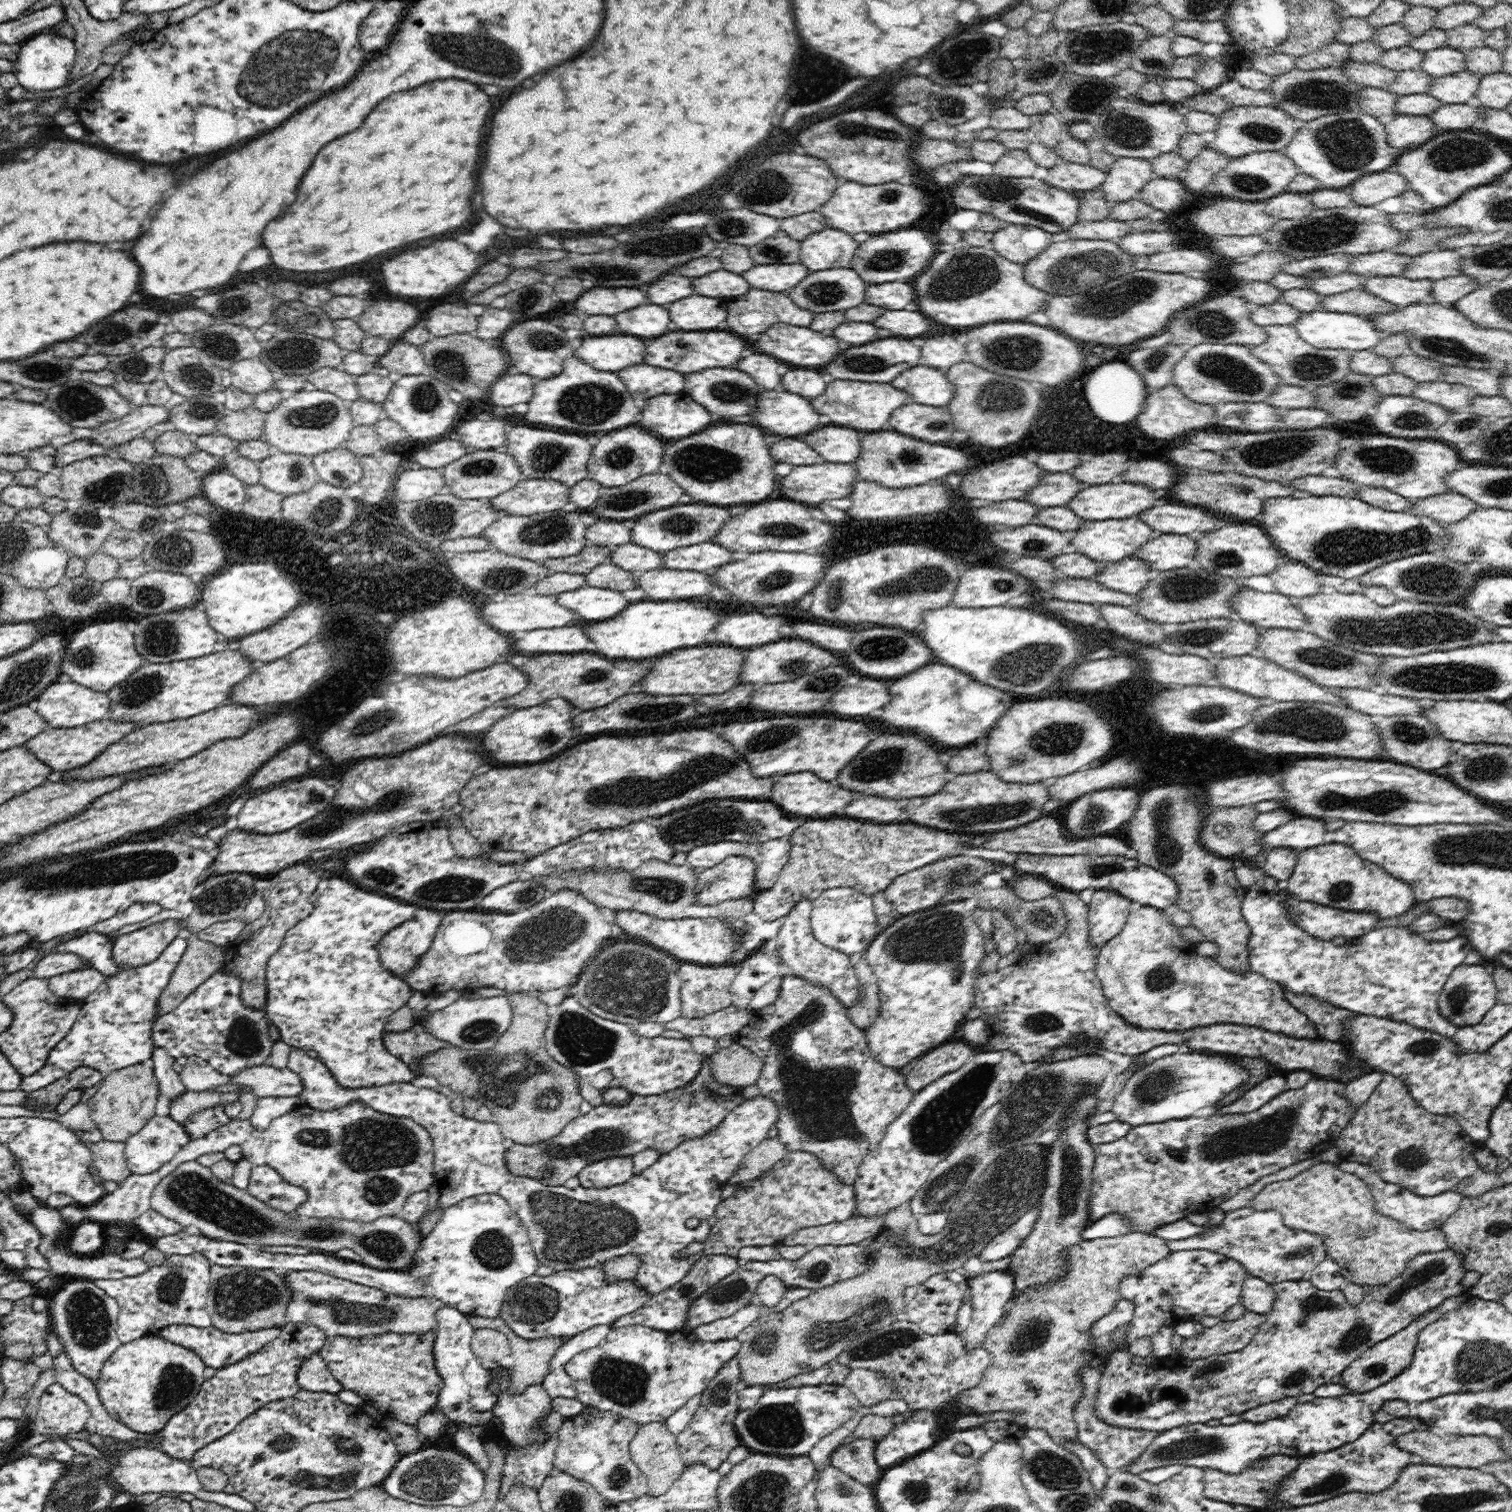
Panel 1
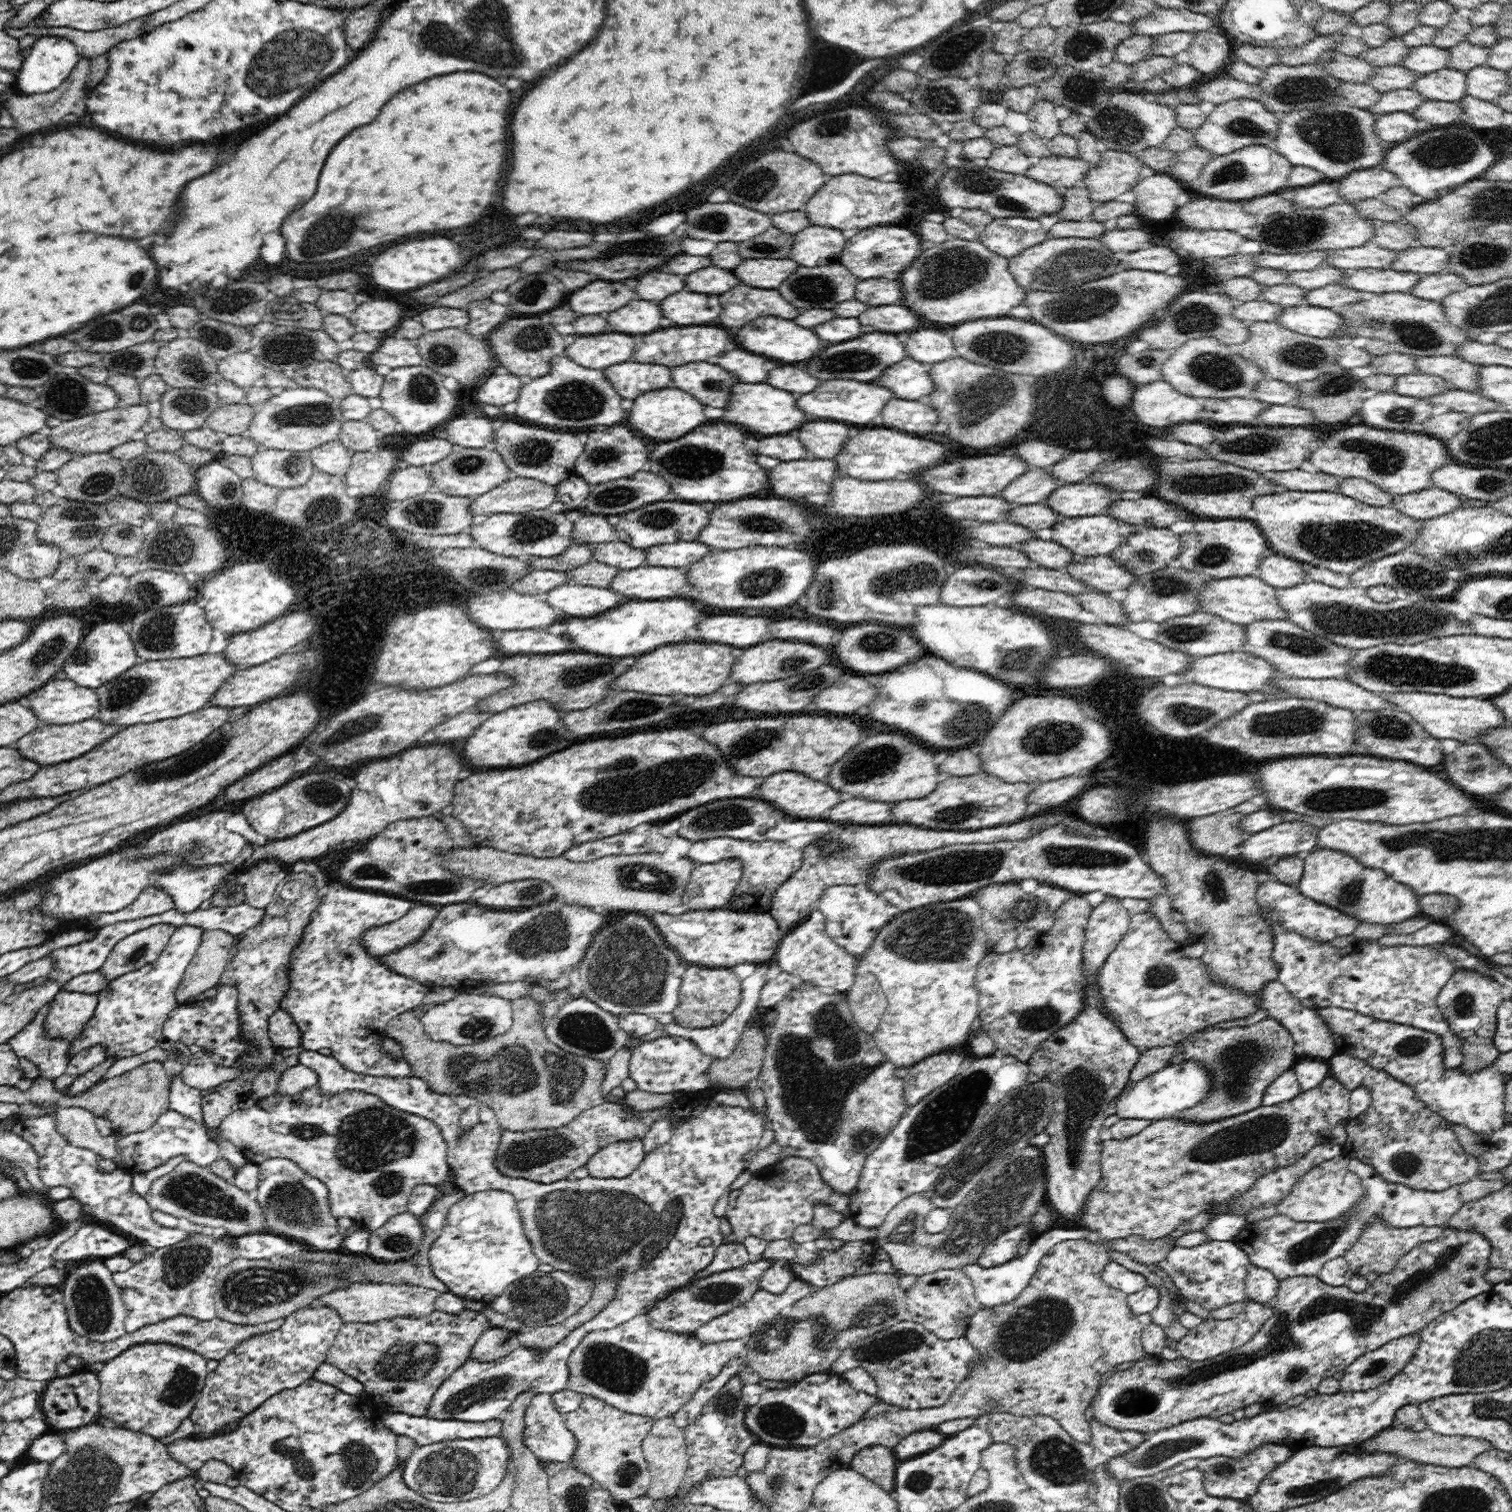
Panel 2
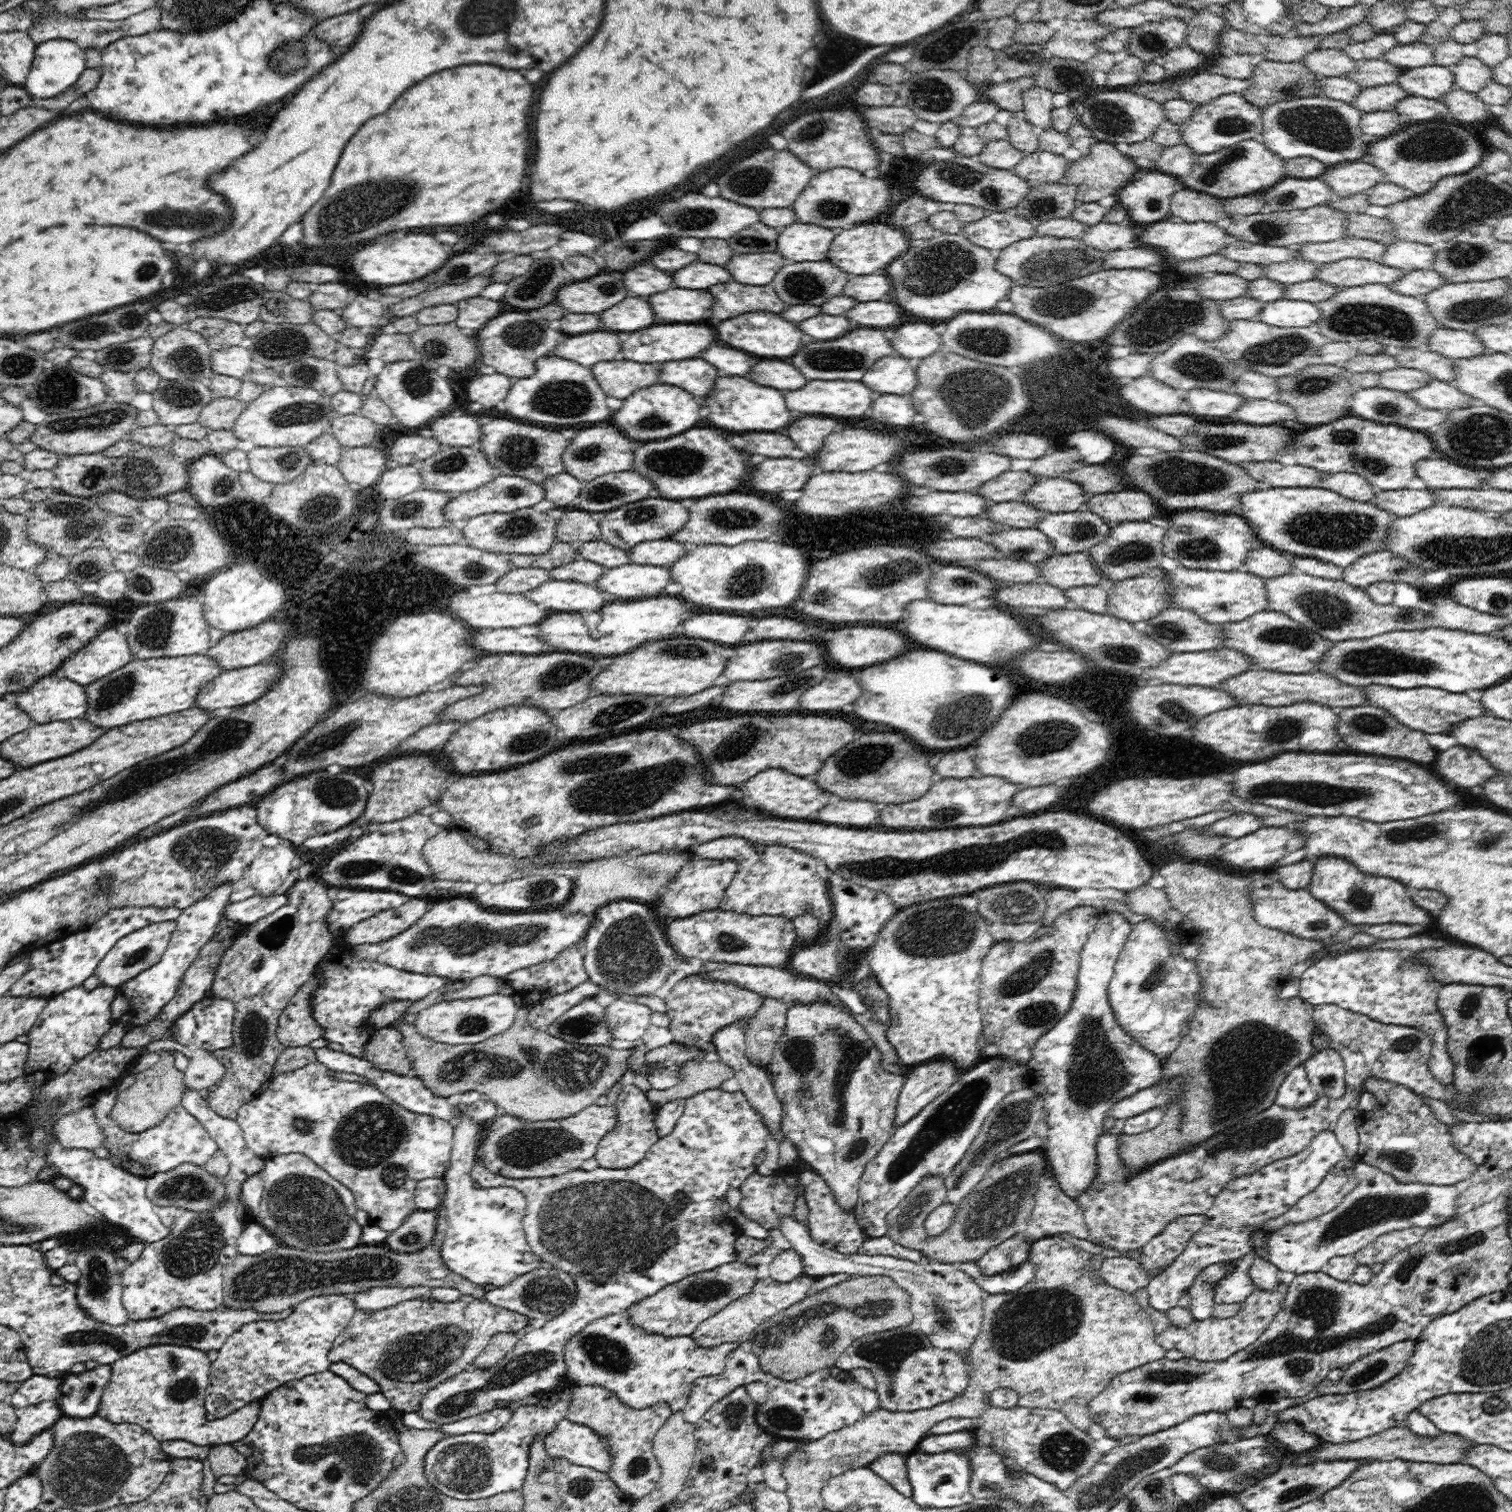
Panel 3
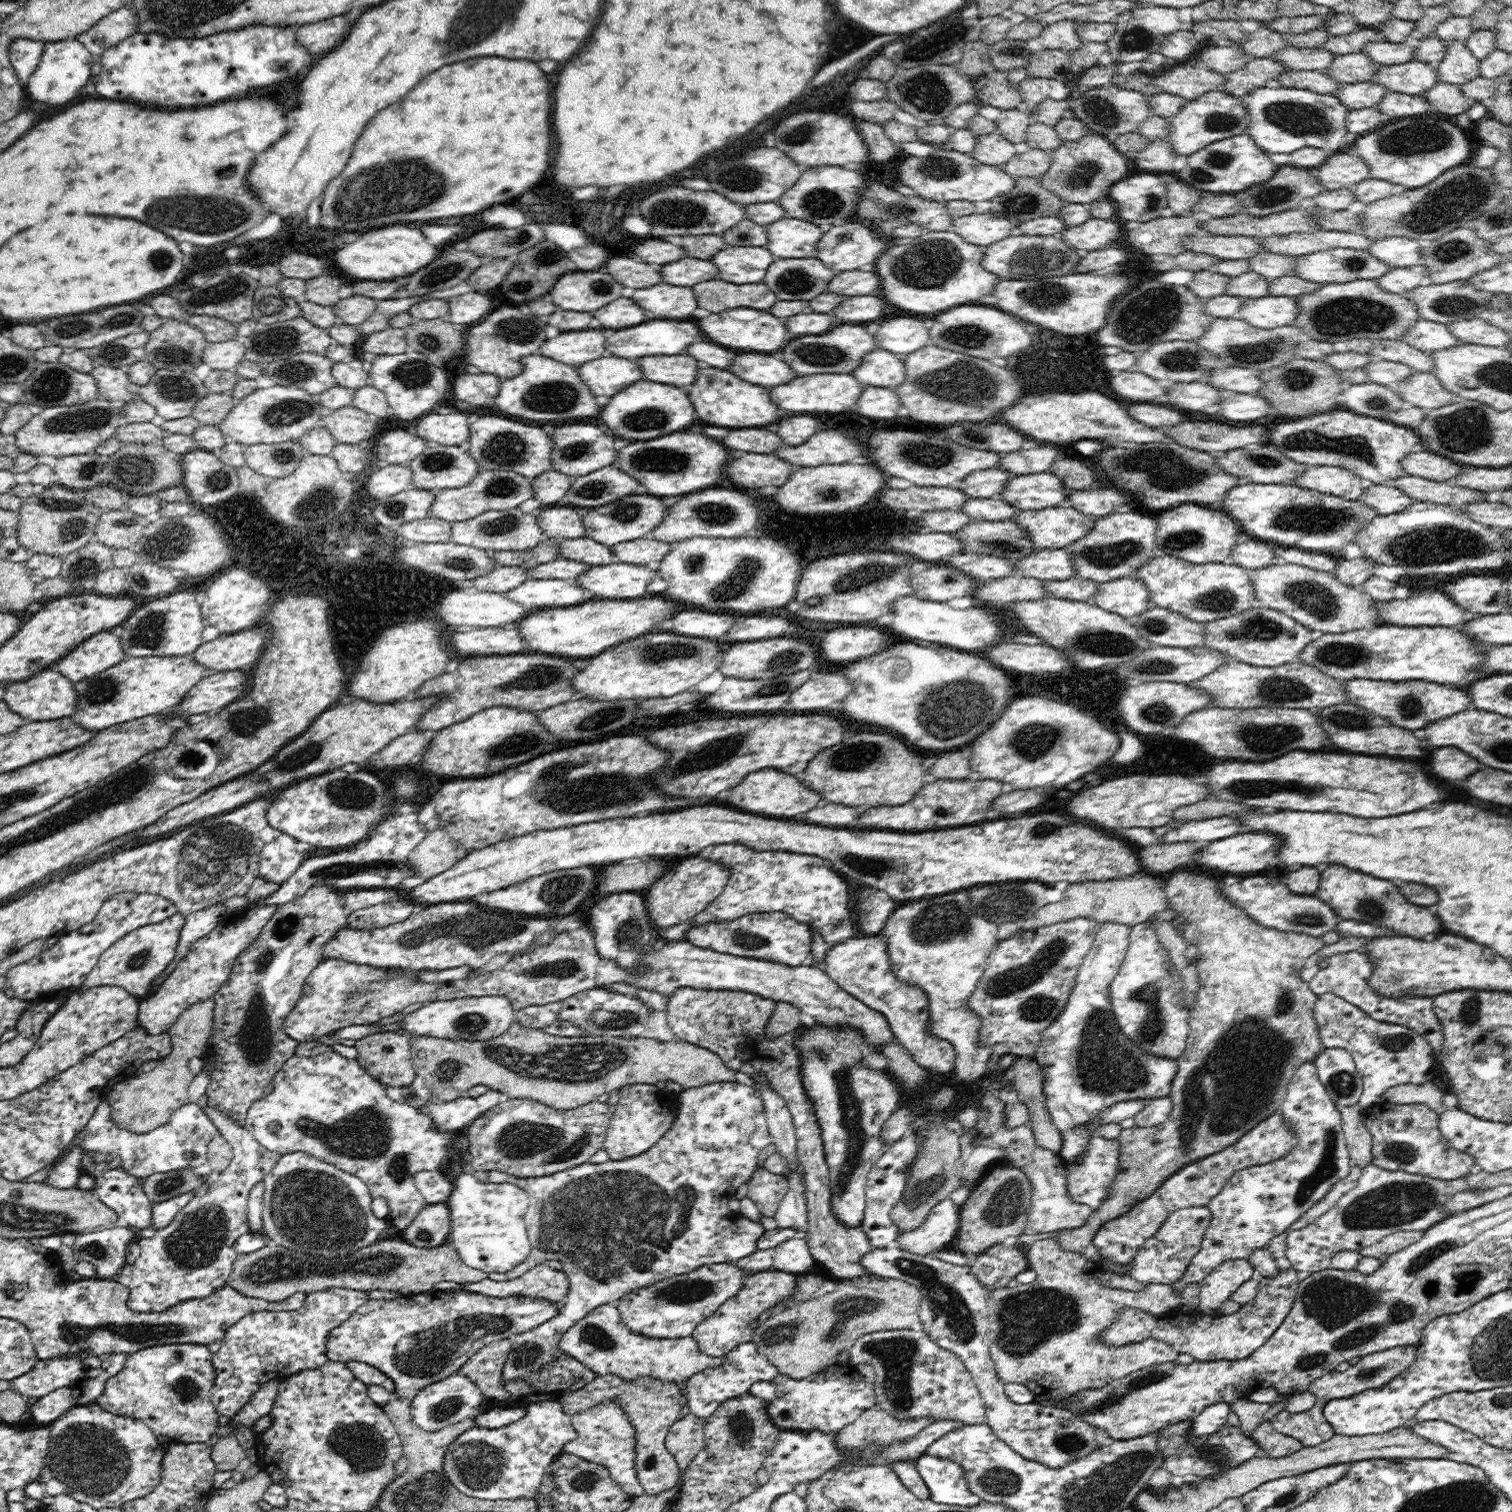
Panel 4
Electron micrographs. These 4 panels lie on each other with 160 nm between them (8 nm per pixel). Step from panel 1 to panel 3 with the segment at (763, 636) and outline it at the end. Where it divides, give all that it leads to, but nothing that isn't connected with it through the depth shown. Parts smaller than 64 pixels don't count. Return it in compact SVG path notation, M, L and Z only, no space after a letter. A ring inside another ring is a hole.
M695 614L682 624L685 636L702 640L720 642L720 644L742 644L750 640L750 630L755 620L746 616L730 614Z

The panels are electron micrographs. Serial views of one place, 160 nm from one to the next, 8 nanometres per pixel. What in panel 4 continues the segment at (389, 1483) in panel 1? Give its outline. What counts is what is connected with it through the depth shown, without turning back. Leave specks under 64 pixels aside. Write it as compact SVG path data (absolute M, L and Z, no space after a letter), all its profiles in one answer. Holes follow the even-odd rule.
M558 1400L530 1402L523 1408L524 1416L508 1426L497 1429L470 1428L448 1444L443 1455L442 1470L448 1481L465 1497L481 1500L534 1499L548 1468L555 1462L557 1456L563 1453L564 1444L576 1438L571 1416L563 1411Z

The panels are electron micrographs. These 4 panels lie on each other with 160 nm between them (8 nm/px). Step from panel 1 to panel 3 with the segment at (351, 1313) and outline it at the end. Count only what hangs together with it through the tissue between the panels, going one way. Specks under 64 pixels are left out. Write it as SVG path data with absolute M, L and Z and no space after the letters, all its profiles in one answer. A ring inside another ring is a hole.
M372 1286L368 1290L352 1292L346 1295L346 1297L350 1297L354 1301L356 1310L366 1311L366 1313L381 1311L396 1306L399 1302L414 1299L430 1301L431 1296L432 1288L428 1286Z

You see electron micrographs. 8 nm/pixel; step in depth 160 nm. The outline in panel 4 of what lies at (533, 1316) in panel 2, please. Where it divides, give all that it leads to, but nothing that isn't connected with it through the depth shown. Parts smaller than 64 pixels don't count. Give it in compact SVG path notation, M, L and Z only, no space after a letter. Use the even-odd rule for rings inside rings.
M543 1264L528 1268L522 1276L512 1280L496 1282L484 1279L462 1286L465 1291L494 1298L528 1297L544 1299L562 1308L569 1293L569 1278L560 1269L552 1269Z

